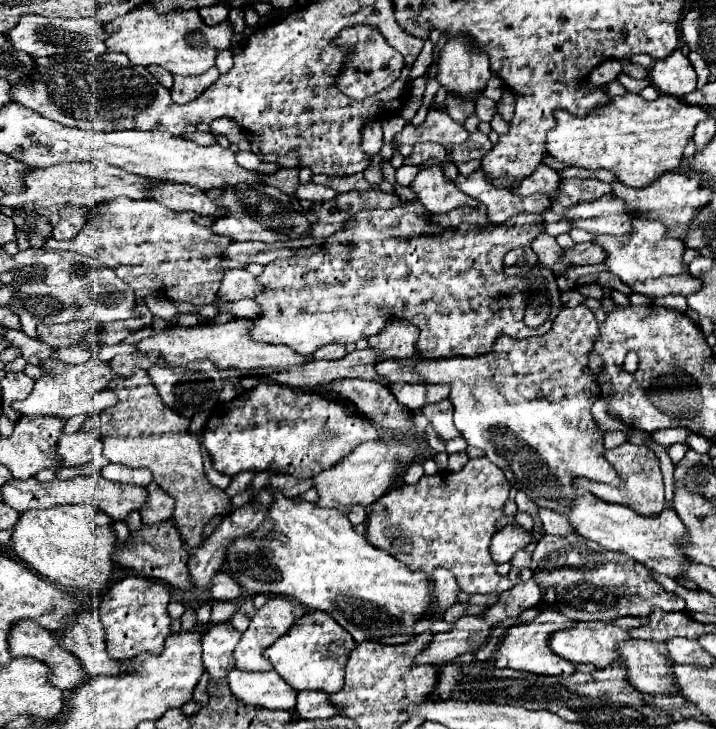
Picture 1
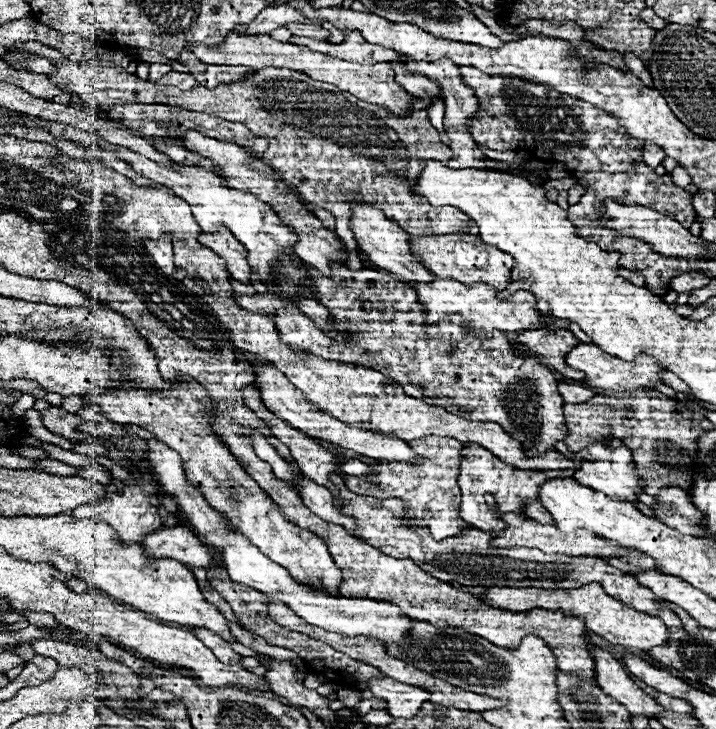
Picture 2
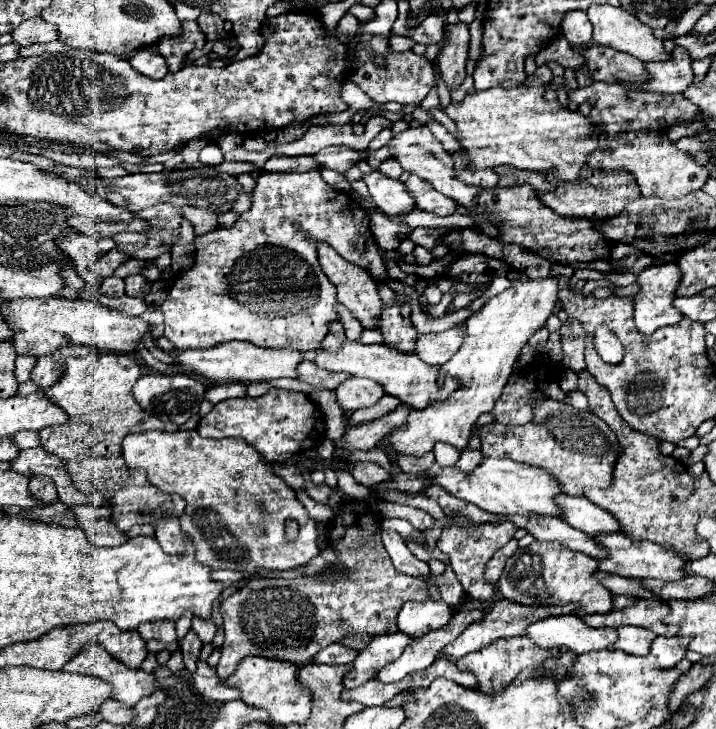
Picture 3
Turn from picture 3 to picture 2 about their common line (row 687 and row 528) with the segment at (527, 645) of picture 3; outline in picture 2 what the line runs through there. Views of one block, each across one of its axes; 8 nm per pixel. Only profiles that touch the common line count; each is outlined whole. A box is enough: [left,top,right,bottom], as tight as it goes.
[458,444,576,532]

